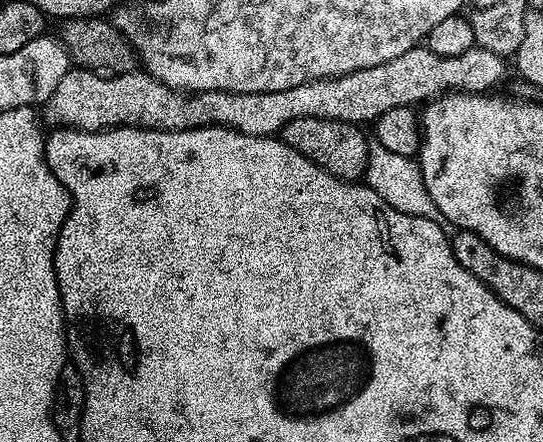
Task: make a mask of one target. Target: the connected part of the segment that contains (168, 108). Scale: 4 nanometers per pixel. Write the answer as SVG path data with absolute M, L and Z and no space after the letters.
M474 46L469 48L469 52L461 52L461 56L437 56L433 51L426 48L416 48L405 52L401 56L397 56L397 60L389 60L385 64L377 64L373 68L361 68L357 72L349 72L343 74L339 78L317 78L314 82L306 82L297 88L289 88L281 92L229 92L228 90L200 90L198 92L184 92L182 90L174 90L165 84L161 84L155 77L146 72L132 72L130 74L116 74L114 76L104 76L102 73L94 70L80 70L72 68L67 71L65 76L61 76L61 84L57 84L57 88L45 103L47 109L47 118L55 128L78 128L80 130L101 130L113 126L142 126L145 130L192 130L198 126L227 126L230 130L240 130L242 134L249 136L275 136L285 128L285 124L289 120L293 120L297 116L317 116L318 118L328 118L329 120L341 120L342 122L354 122L356 124L374 123L375 119L381 117L385 112L389 112L389 108L397 108L398 106L414 107L415 102L418 104L426 103L428 100L439 97L440 94L448 92L462 92L465 94L486 94L493 90L493 86L499 86L503 82L503 77L507 74L508 63L501 56L497 56L493 52L485 52L485 48Z

